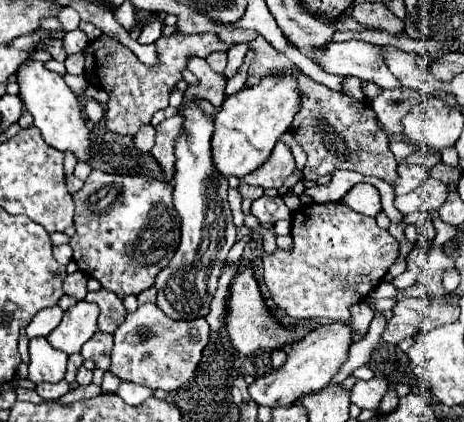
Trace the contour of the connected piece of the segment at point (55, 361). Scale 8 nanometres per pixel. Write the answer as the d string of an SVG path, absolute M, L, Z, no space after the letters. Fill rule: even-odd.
M44 337L30 339L30 375L34 383L58 383L66 375L68 355L54 349Z

